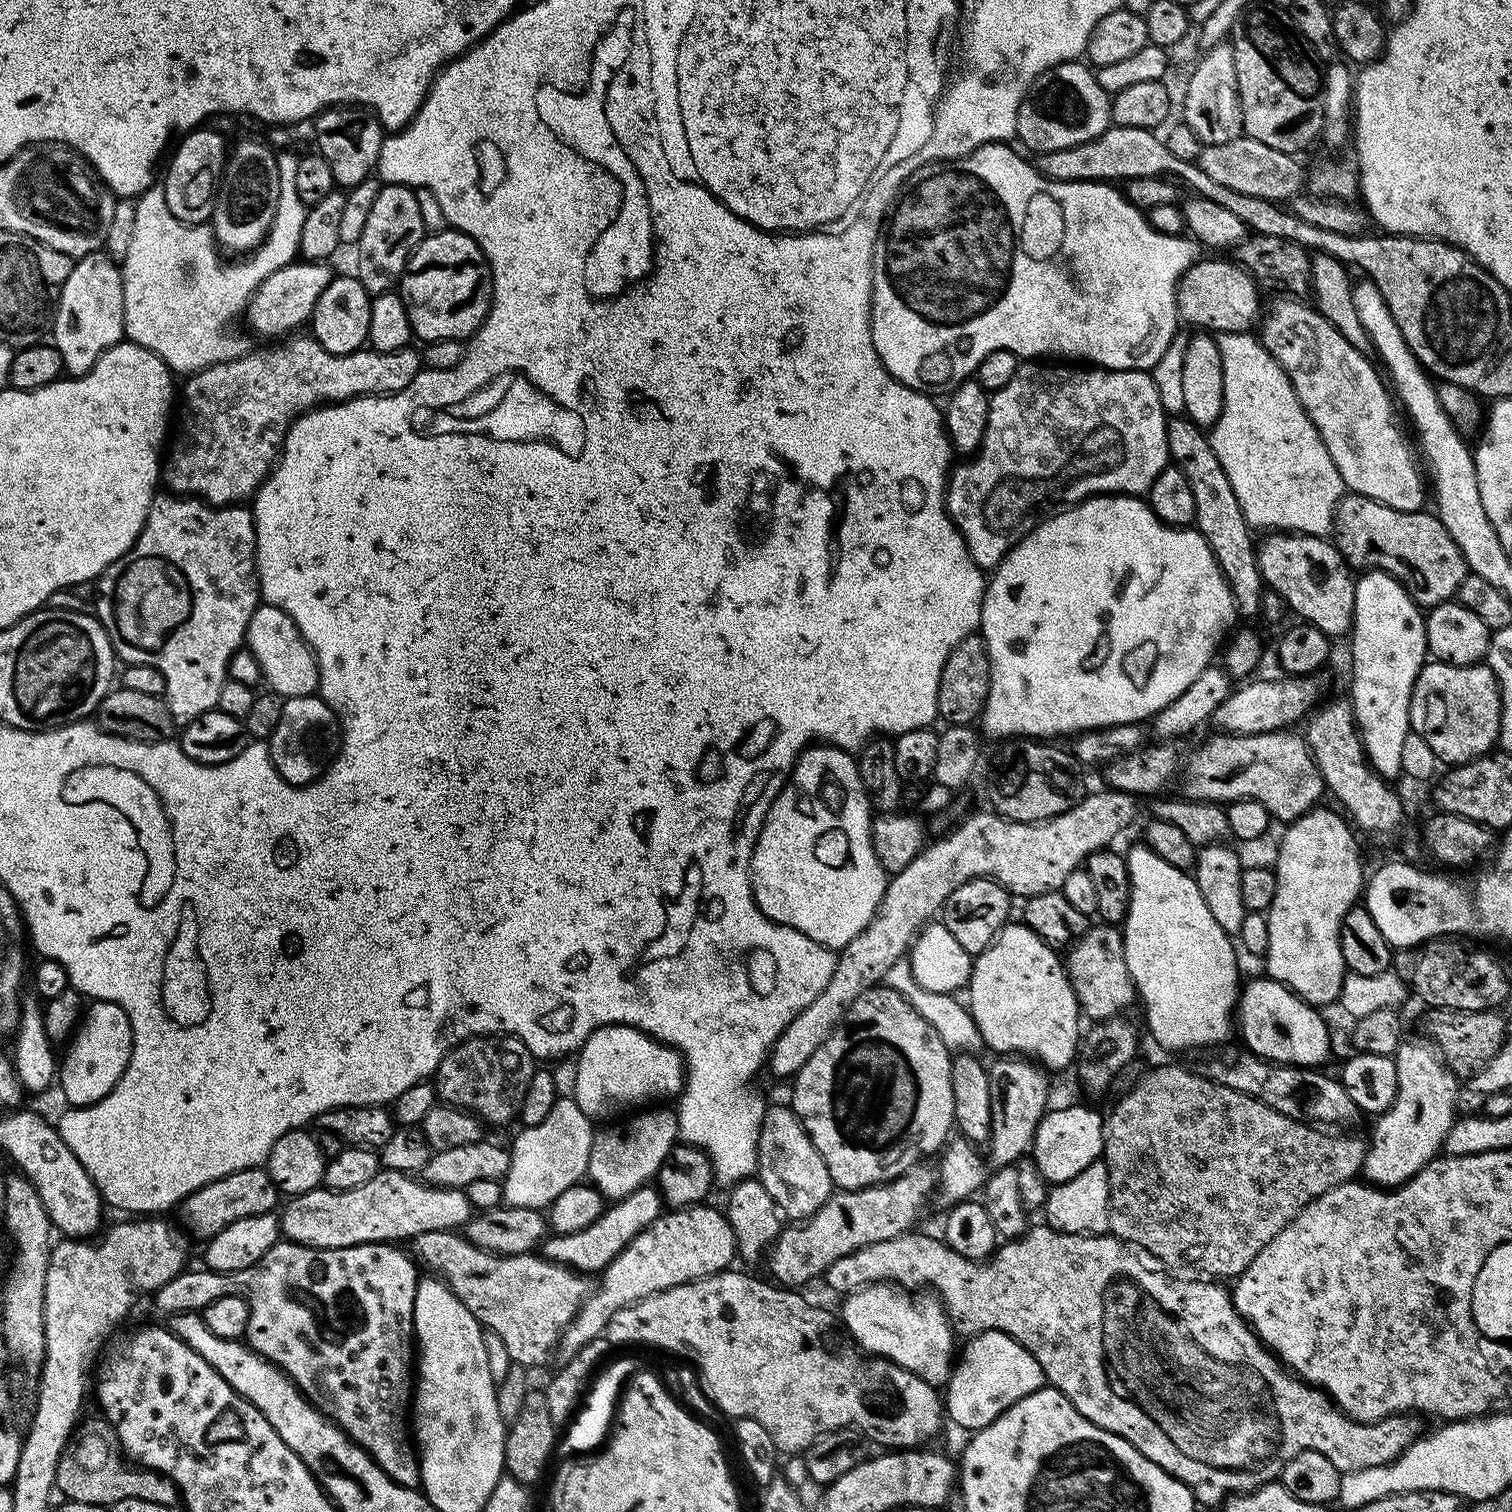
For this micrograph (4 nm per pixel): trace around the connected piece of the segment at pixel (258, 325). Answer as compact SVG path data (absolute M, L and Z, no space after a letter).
M301 259L274 270L274 274L262 281L256 287L256 293L248 299L246 320L248 316L249 326L260 336L284 338L295 333L299 324L307 325L311 321L318 298L322 298L322 290L326 290L326 286L330 286L334 279L334 271L332 272L330 265L328 262Z

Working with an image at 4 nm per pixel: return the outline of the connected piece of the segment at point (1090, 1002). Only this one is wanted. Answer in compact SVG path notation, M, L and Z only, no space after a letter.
M1096 926L1089 927L1088 931L1075 941L1076 948L1076 976L1074 972L1074 987L1076 990L1076 1001L1079 1002L1085 1017L1089 1016L1089 1021L1104 1020L1108 1016L1121 1015L1134 1001L1137 999L1138 993L1136 985L1133 984L1128 967L1126 966L1126 958L1124 957L1124 937L1121 929L1116 926Z

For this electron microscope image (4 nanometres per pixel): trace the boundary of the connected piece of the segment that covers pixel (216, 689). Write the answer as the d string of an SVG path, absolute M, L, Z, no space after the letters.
M176 624L168 632L168 637L160 644L160 653L154 657L156 669L164 679L163 700L168 704L172 719L187 722L198 718L198 714L206 714L216 708L218 694L222 694L222 686L228 679L228 663L238 644L234 641L245 635L246 628L240 624Z

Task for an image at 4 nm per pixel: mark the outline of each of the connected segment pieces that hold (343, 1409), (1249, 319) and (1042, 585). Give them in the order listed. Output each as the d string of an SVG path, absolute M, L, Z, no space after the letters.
M281 1239L254 1266L250 1266L241 1272L214 1272L190 1273L182 1271L166 1286L162 1286L154 1293L156 1308L160 1312L167 1314L179 1314L181 1312L200 1312L208 1304L212 1304L223 1296L243 1296L248 1304L248 1325L244 1331L246 1343L249 1348L264 1357L270 1364L281 1368L284 1373L293 1380L300 1388L300 1392L315 1408L324 1413L329 1420L335 1422L341 1430L348 1435L349 1440L353 1440L358 1447L364 1448L366 1454L394 1481L407 1488L419 1489L420 1483L420 1457L414 1447L413 1437L410 1435L410 1397L414 1392L414 1329L412 1319L414 1318L414 1298L416 1297L416 1285L418 1275L416 1268L418 1264L407 1251L403 1252L403 1247L392 1242L382 1244L355 1244L346 1250L338 1248L311 1248L305 1244L294 1244L291 1240Z
M1197 259L1186 269L1176 285L1176 315L1181 321L1188 324L1197 324L1197 329L1207 330L1212 334L1231 334L1233 332L1248 332L1251 324L1261 315L1260 296L1256 293L1257 281L1243 267L1235 263L1227 264L1224 260L1203 260Z
M1092 494L1089 495L1087 500L1065 507L1063 510L1041 519L1036 527L1028 535L1018 540L1016 545L1006 553L1003 560L996 565L984 589L984 603L980 605L978 631L981 632L979 635L988 649L988 699L984 702L984 711L982 713L985 730L988 732L1008 732L1004 734L1023 734L1028 738L1056 738L1052 736L1064 736L1067 732L1083 734L1091 732L1092 729L1113 728L1116 724L1135 724L1147 721L1155 716L1156 713L1162 711L1167 704L1174 702L1174 698L1178 698L1178 694L1182 694L1182 690L1186 690L1186 686L1190 686L1190 682L1194 682L1194 678L1198 678L1198 674L1202 674L1202 670L1206 670L1213 663L1212 655L1215 654L1216 647L1218 647L1217 652L1221 647L1220 635L1223 634L1224 627L1232 620L1231 614L1228 613L1228 607L1231 609L1233 604L1232 592L1228 589L1228 583L1224 581L1224 575L1220 573L1220 567L1216 564L1216 559L1206 542L1206 538L1202 538L1202 534L1197 532L1195 527L1192 526L1169 526L1163 524L1156 517L1155 512L1152 511L1151 504L1145 502L1140 496Z

